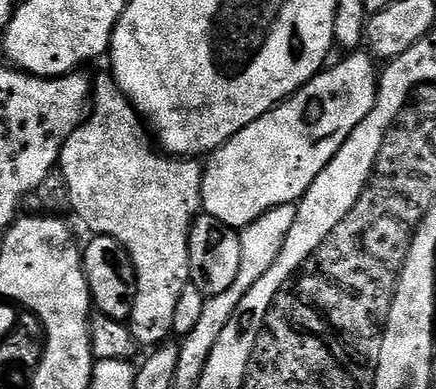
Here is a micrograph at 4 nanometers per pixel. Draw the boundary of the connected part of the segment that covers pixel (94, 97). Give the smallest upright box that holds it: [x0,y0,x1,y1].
[58,73,203,349]

